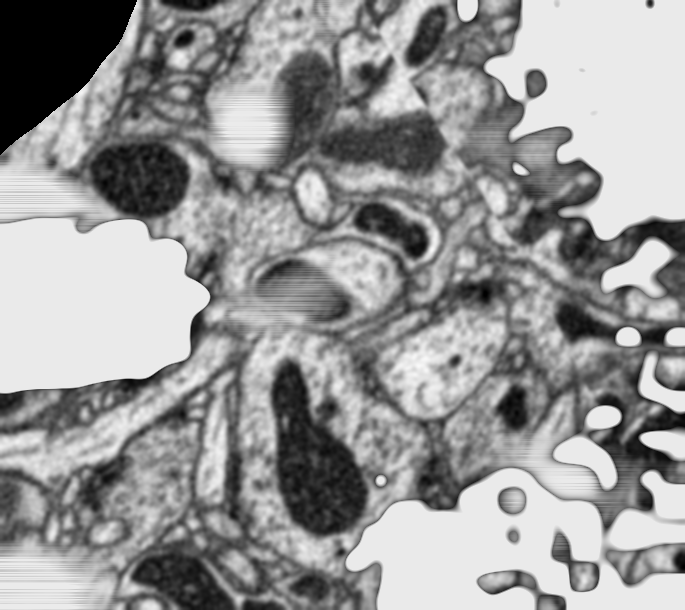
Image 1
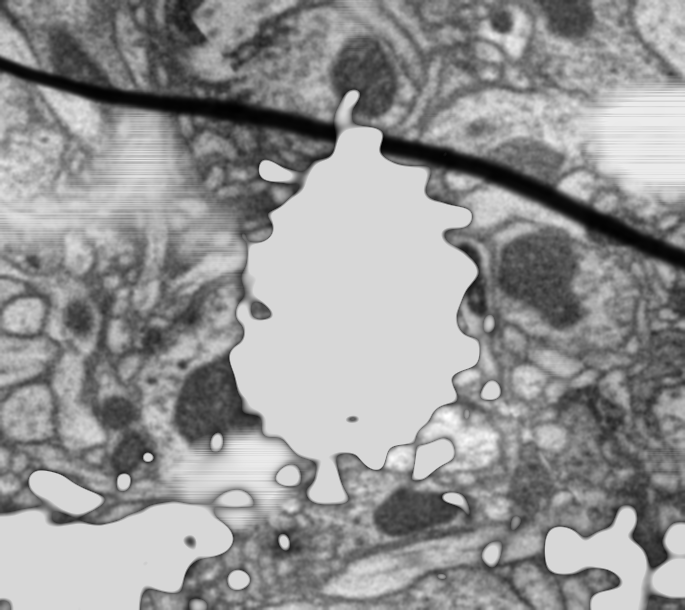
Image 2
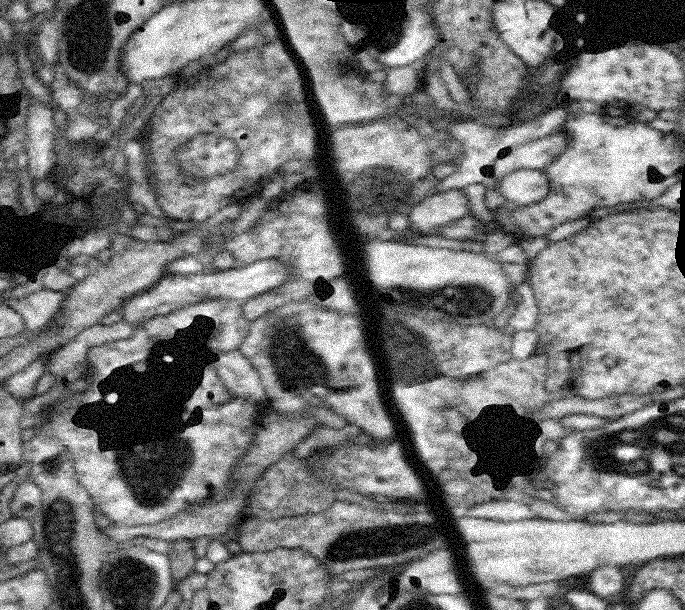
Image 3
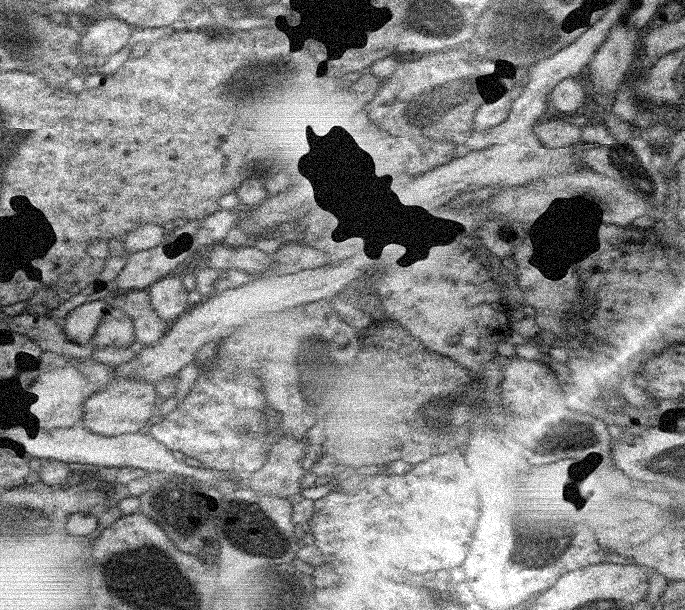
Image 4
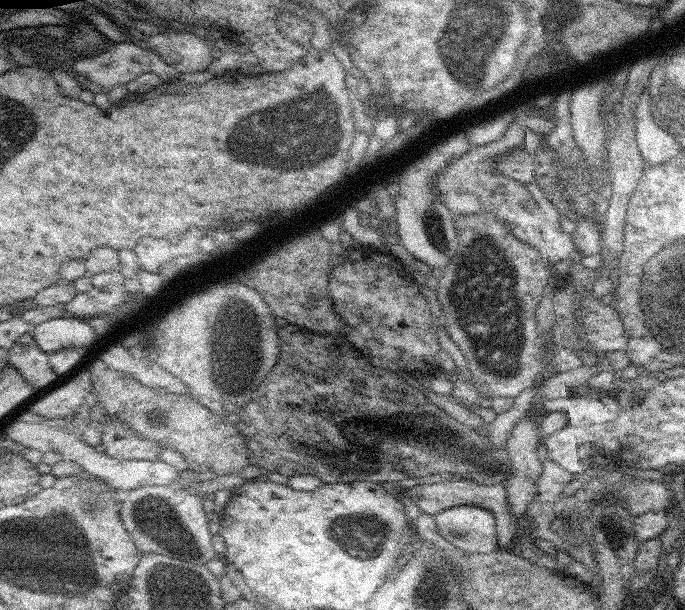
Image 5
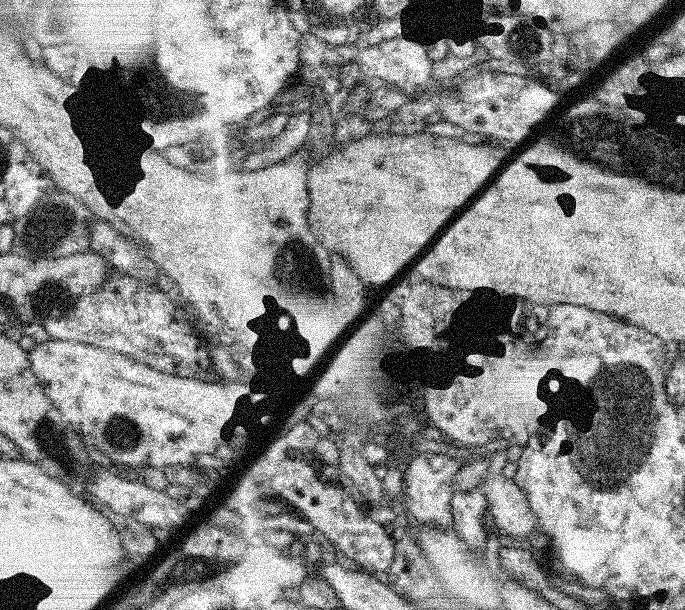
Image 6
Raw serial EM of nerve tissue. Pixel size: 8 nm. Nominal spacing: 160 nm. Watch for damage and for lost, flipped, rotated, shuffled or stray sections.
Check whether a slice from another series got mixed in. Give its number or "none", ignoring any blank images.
6

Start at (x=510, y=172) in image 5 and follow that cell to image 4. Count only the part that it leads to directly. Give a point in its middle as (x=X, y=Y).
(x=553, y=134)

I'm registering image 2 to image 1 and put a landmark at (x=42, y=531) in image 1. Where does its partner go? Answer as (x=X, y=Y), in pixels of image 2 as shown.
(x=34, y=176)

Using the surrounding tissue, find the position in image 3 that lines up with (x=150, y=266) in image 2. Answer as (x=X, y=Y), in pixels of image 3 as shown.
(x=36, y=326)

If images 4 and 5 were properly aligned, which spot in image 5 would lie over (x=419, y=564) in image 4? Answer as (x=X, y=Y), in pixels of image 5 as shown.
(x=309, y=599)

